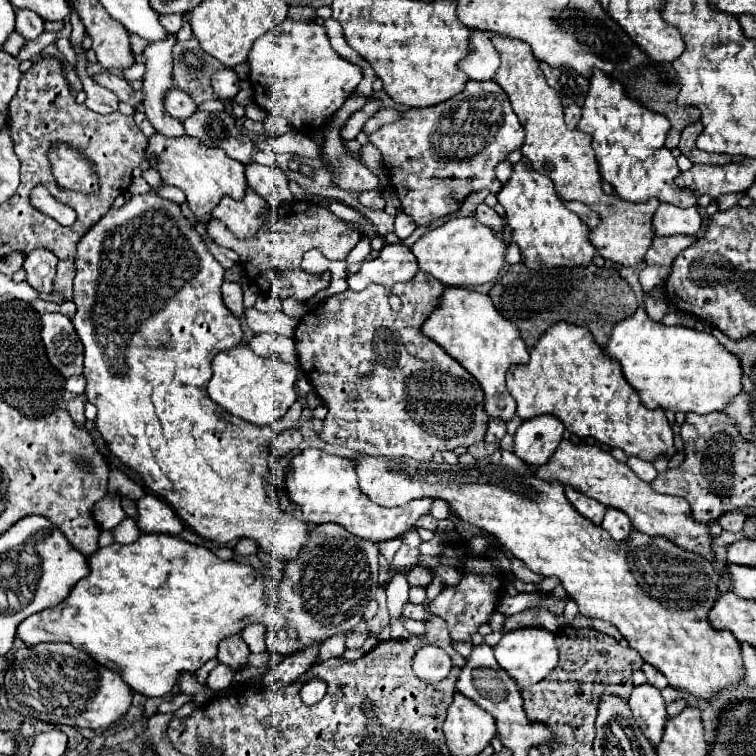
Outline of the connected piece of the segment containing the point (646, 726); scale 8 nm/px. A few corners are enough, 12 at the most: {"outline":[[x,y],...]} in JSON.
{"outline":[[648,683],[634,687],[628,705],[656,747],[666,727],[666,703]]}

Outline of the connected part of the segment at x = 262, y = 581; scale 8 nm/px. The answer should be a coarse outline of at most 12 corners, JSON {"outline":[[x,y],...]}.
{"outline":[[142,533],[30,615],[162,697],[270,611],[266,577]]}

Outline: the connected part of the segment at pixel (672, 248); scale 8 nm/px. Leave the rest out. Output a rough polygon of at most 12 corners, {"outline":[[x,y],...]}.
{"outline":[[654,237],[646,265],[672,265],[694,237]]}

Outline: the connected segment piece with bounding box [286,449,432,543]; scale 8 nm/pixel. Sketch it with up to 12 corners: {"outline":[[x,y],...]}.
{"outline":[[306,449],[286,477],[304,521],[374,543],[404,535],[432,499],[380,507],[354,461]]}

